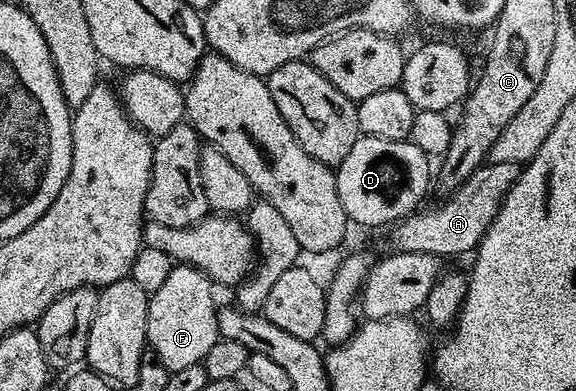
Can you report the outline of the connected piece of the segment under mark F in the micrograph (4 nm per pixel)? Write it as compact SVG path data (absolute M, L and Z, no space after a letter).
M172 265L165 284L147 299L147 345L155 361L165 369L180 370L189 364L200 364L205 352L218 342L217 305L210 278L196 266Z

